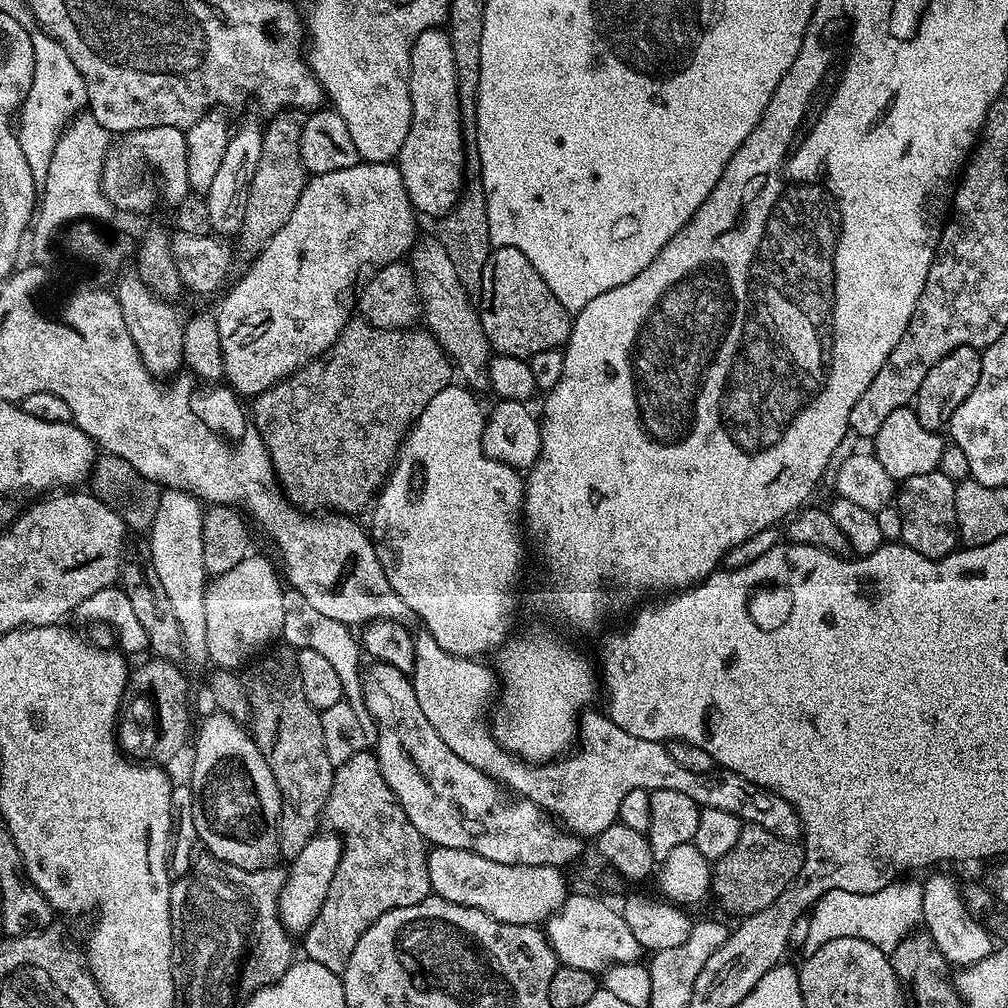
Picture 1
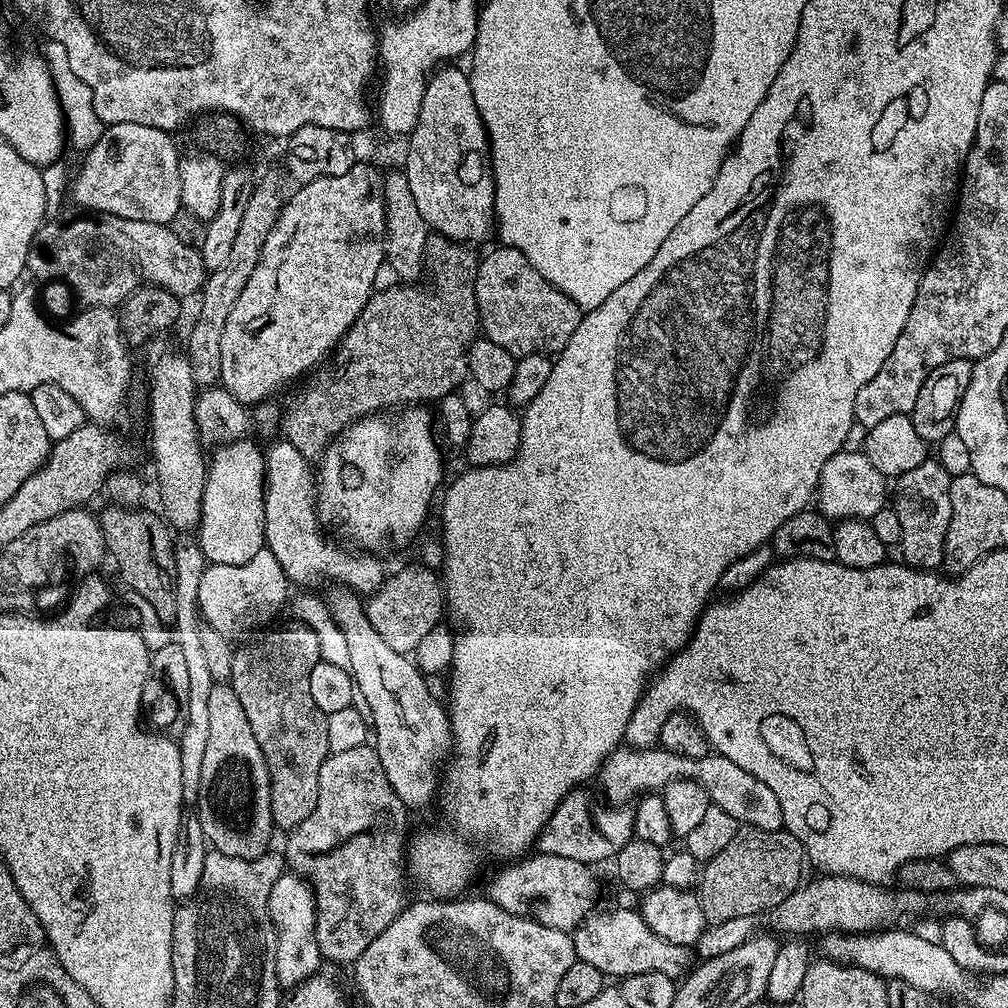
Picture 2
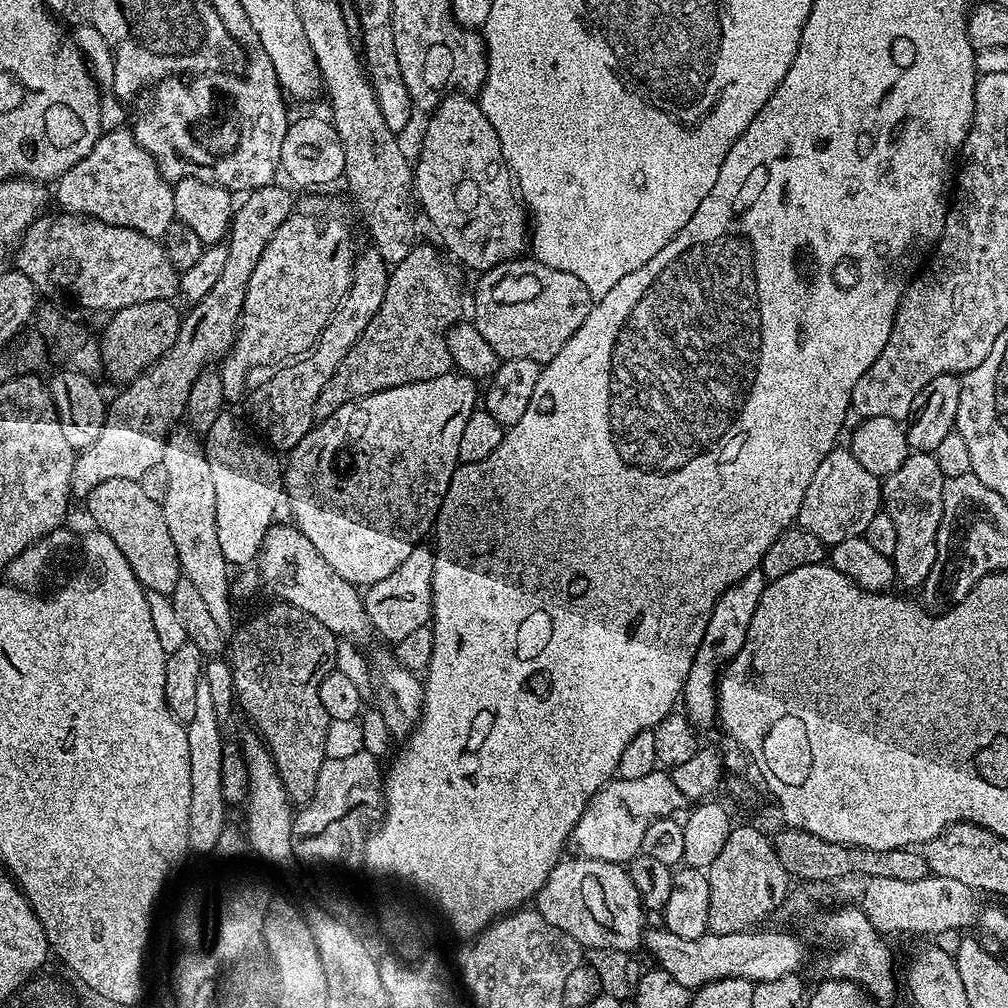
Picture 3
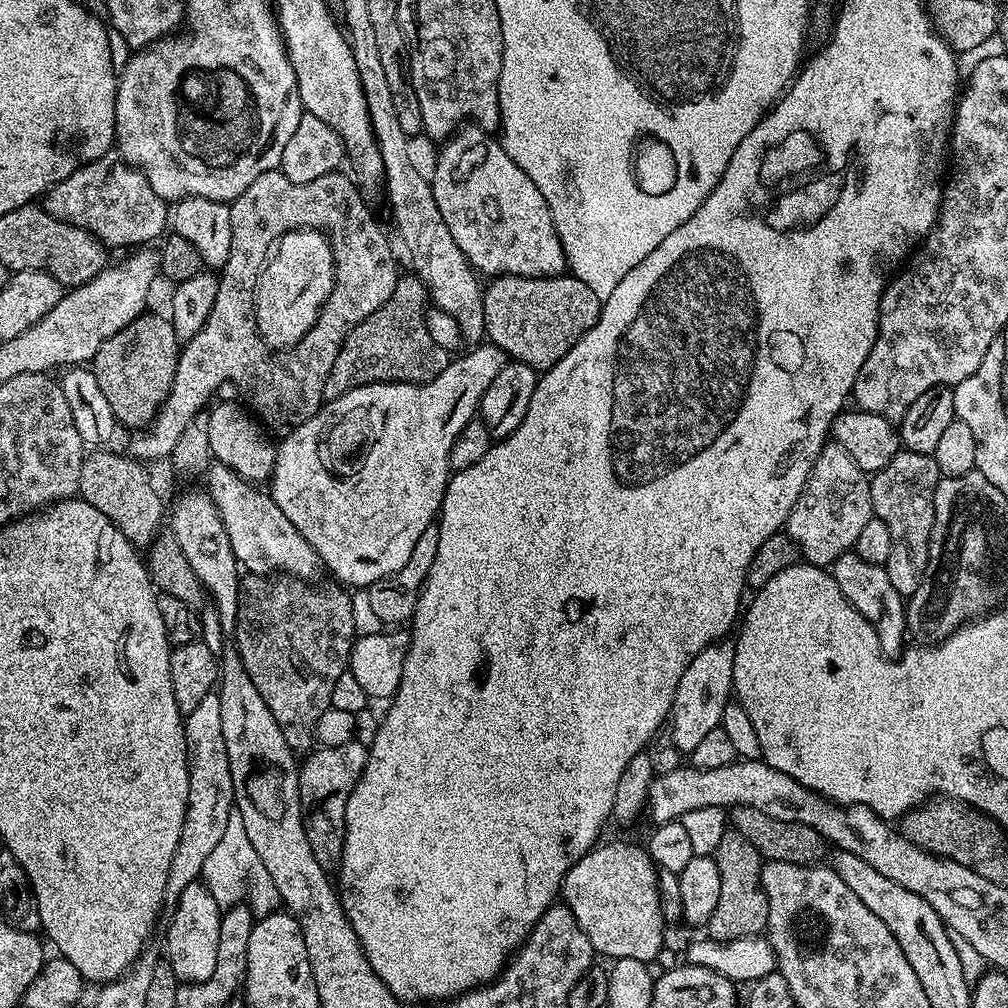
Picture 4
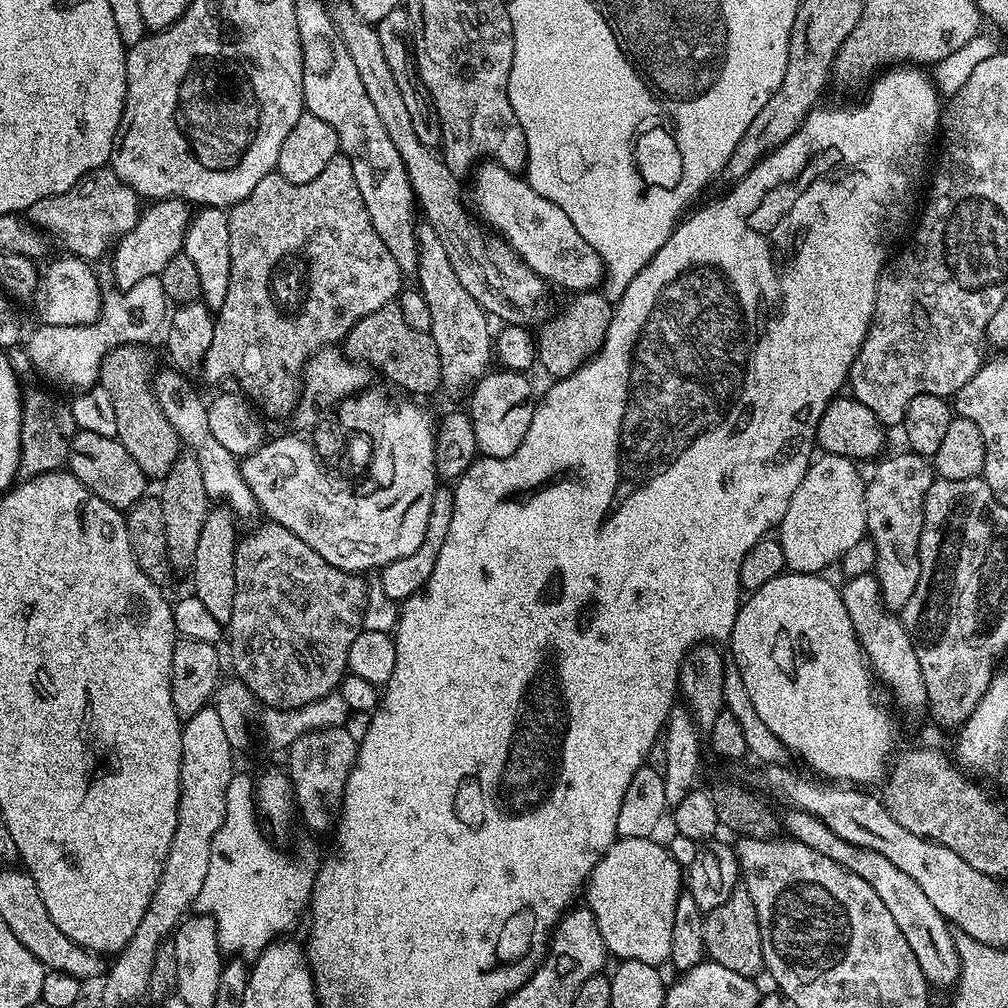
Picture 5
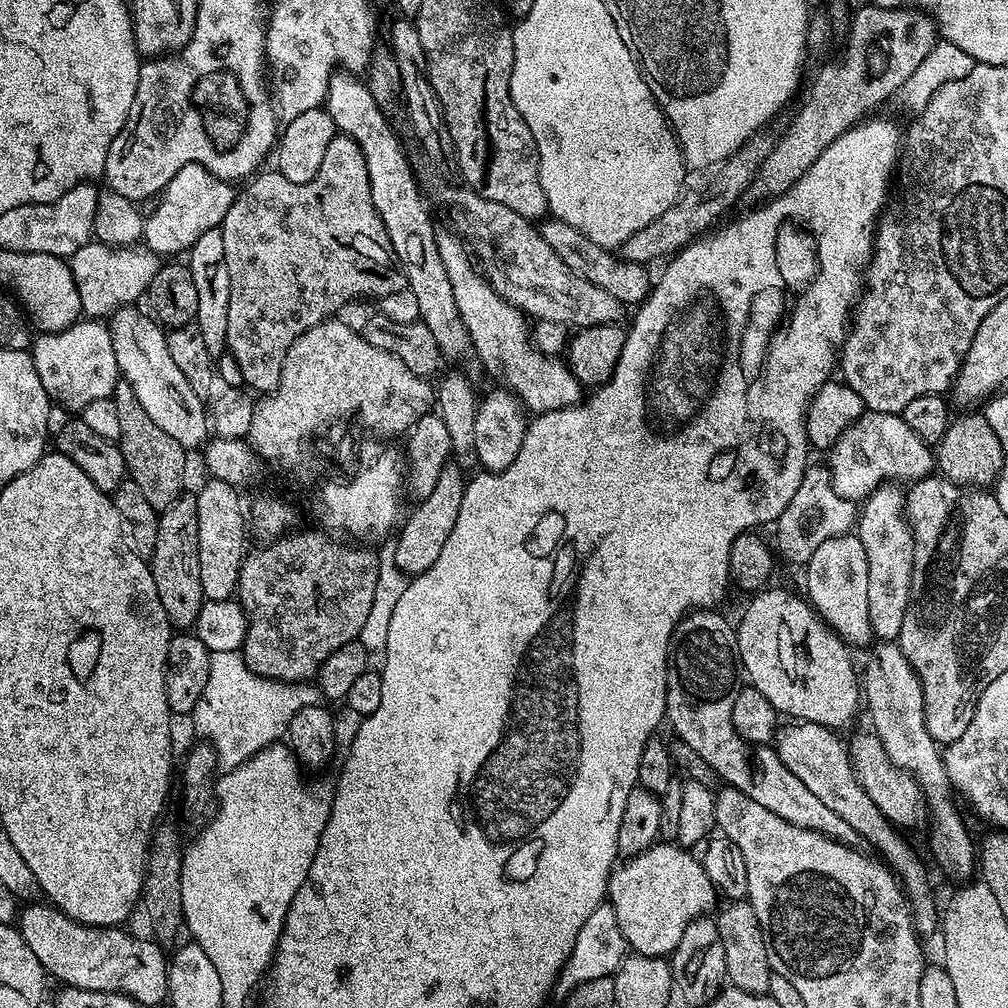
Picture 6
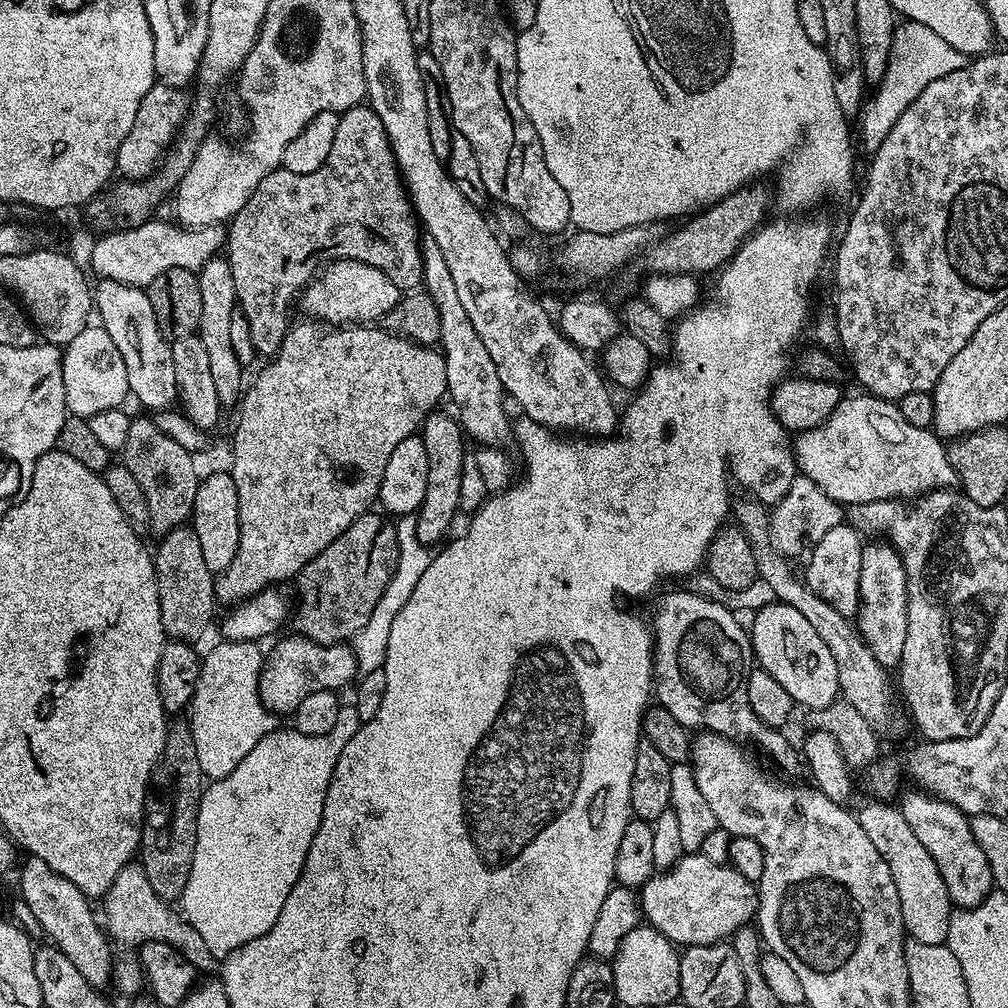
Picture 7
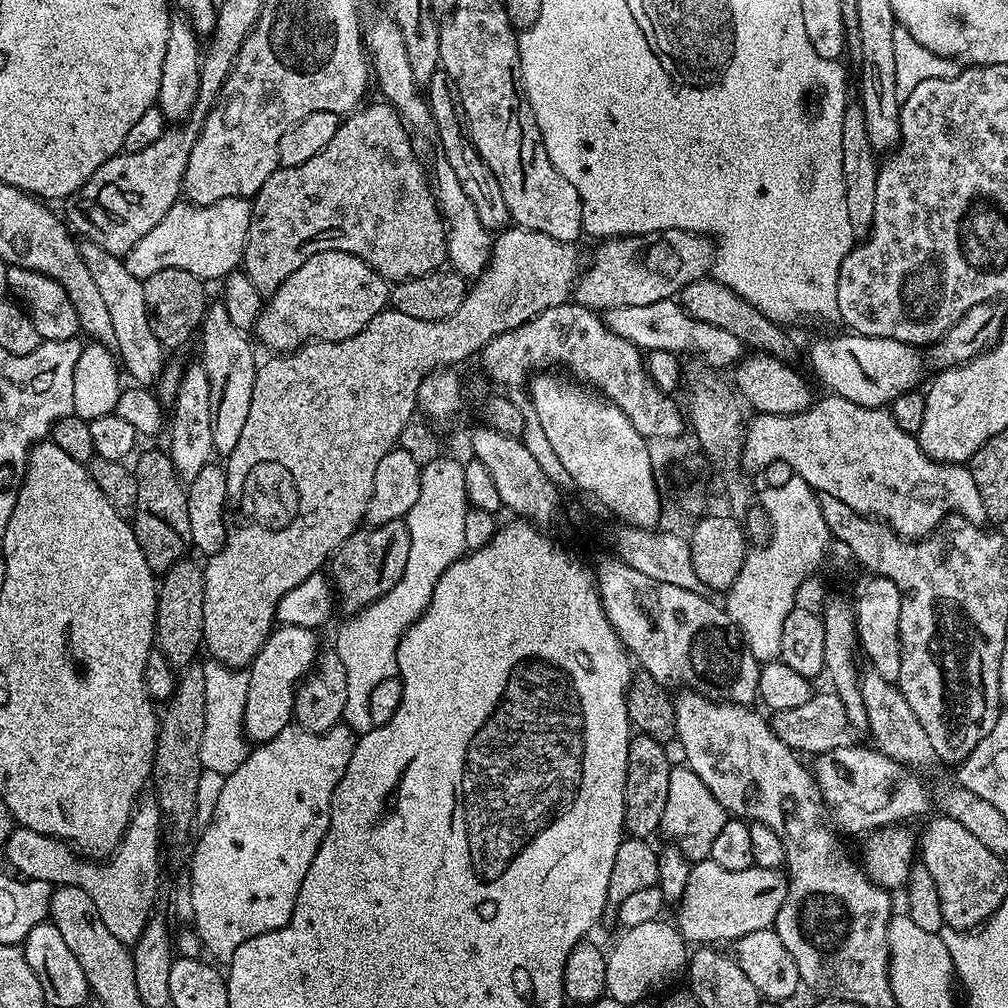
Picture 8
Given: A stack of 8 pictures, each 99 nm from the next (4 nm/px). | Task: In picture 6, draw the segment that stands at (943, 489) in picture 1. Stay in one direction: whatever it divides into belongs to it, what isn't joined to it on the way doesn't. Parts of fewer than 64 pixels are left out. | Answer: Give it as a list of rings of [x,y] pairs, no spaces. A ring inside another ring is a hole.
[[[899,483],[879,484],[859,505],[858,519],[854,525],[854,533],[862,540],[863,549],[866,550],[869,571],[867,601],[872,635],[882,642],[892,642],[899,637],[902,618],[906,618],[906,606],[910,602],[914,538],[904,511],[905,499],[905,489]]]

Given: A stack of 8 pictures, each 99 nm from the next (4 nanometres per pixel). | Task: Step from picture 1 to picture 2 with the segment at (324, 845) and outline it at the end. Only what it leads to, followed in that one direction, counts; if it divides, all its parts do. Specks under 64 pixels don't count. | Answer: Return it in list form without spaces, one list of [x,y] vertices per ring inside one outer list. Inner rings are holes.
[[[286,870],[270,889],[270,918],[276,931],[276,977],[285,989],[303,984],[321,971],[322,957],[316,937],[316,893],[302,876]]]

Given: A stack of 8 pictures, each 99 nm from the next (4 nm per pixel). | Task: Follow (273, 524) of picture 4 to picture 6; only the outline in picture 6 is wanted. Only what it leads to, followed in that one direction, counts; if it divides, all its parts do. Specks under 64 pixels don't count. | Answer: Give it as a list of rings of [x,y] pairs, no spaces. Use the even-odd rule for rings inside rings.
[[[129,306],[117,309],[110,316],[114,354],[123,383],[130,384],[138,402],[156,425],[166,430],[186,450],[199,449],[210,436],[210,416],[205,401],[194,394],[194,386],[186,382],[182,370],[178,370],[170,354],[165,329],[147,311],[139,312],[139,307]]]

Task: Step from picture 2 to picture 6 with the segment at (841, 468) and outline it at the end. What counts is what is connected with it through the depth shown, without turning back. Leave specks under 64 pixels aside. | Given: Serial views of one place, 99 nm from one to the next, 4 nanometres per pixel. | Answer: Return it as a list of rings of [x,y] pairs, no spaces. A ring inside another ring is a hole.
[[[809,466],[804,469],[804,477],[798,490],[792,492],[790,506],[786,506],[786,510],[782,510],[782,514],[774,522],[775,551],[779,555],[781,552],[786,559],[793,560],[798,566],[804,566],[822,542],[835,536],[842,536],[844,533],[851,533],[857,519],[857,505],[836,493],[827,467]]]

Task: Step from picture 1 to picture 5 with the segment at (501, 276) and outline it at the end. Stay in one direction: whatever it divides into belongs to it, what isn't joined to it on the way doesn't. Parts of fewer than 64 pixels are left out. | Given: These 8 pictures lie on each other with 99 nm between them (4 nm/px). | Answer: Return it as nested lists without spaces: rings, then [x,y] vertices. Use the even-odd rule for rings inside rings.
[[[593,290],[590,292],[578,292],[571,297],[572,301],[561,310],[557,316],[552,316],[540,328],[540,333],[535,333],[536,354],[539,367],[544,367],[552,375],[552,378],[569,376],[574,374],[583,366],[591,356],[595,356],[596,351],[601,348],[606,338],[606,330],[610,330],[612,321],[613,301],[605,296],[603,291]]]

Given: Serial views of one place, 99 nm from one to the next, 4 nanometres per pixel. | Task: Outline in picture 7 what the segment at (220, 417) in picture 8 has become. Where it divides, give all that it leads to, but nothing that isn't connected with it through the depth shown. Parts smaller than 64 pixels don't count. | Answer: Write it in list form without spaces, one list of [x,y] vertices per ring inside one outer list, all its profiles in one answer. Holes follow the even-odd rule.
[[[223,255],[212,256],[201,266],[198,271],[198,290],[202,290],[202,318],[198,334],[202,338],[202,346],[206,346],[208,351],[214,390],[218,390],[218,402],[221,406],[232,403],[235,405],[241,399],[242,389],[246,384],[246,372],[234,354],[234,346],[230,346],[230,318],[238,310],[238,305],[234,290],[234,274],[230,274],[230,266]]]

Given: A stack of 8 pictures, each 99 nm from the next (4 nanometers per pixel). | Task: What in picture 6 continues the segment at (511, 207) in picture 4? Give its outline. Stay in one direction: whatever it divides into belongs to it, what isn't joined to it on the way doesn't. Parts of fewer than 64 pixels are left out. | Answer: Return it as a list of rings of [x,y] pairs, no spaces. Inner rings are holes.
[[[545,219],[538,229],[550,249],[554,250],[554,253],[562,258],[563,262],[566,262],[566,265],[570,266],[575,274],[581,275],[582,278],[586,278],[588,282],[592,282],[598,287],[602,287],[624,306],[629,306],[629,304],[639,306],[647,298],[650,291],[650,279],[648,280],[649,269],[645,265],[625,260],[615,251],[598,246],[598,242],[590,242],[590,238],[586,238],[586,234],[574,230],[574,226],[561,220]]]

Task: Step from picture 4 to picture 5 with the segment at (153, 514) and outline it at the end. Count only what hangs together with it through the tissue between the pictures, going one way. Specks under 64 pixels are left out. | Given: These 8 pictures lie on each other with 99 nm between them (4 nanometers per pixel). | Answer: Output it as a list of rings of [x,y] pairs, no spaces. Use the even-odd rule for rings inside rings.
[[[77,430],[70,442],[68,451],[67,471],[71,472],[90,494],[102,498],[110,506],[121,510],[127,510],[133,504],[143,500],[146,495],[146,477],[142,470],[138,470],[138,462],[130,458],[126,446],[114,436],[103,436],[102,434],[90,434],[90,430]]]

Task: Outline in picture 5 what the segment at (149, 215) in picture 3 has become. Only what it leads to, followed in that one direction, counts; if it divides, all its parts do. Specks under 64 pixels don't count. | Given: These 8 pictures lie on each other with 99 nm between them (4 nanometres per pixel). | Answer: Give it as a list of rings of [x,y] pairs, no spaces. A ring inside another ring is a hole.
[[[105,166],[87,172],[78,183],[62,194],[38,198],[38,202],[28,208],[26,219],[32,227],[39,228],[49,241],[57,240],[65,248],[65,253],[96,262],[120,237],[134,230],[141,211],[141,197],[136,195],[133,188],[126,186],[118,174],[114,174],[111,166]]]

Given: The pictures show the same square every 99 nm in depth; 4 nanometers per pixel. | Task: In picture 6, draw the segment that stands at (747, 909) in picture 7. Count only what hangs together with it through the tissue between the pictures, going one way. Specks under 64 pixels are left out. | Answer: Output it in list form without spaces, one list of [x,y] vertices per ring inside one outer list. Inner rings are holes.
[[[657,842],[642,854],[627,857],[623,863],[613,871],[612,877],[608,879],[607,899],[611,903],[614,914],[618,914],[618,926],[626,938],[629,949],[641,956],[671,957],[678,942],[682,942],[682,934],[688,923],[711,913],[712,907],[713,909],[717,907],[716,887],[710,882],[703,863],[692,858],[688,850],[672,842]]]

